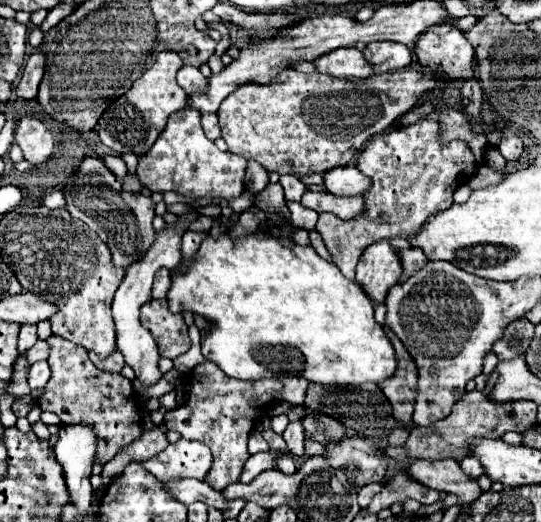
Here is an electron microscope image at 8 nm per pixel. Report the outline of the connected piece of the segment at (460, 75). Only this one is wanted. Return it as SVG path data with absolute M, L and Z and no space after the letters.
M438 24L434 28L428 28L428 32L418 38L414 52L420 66L440 78L468 80L474 76L474 48L468 44L464 34L452 24Z

